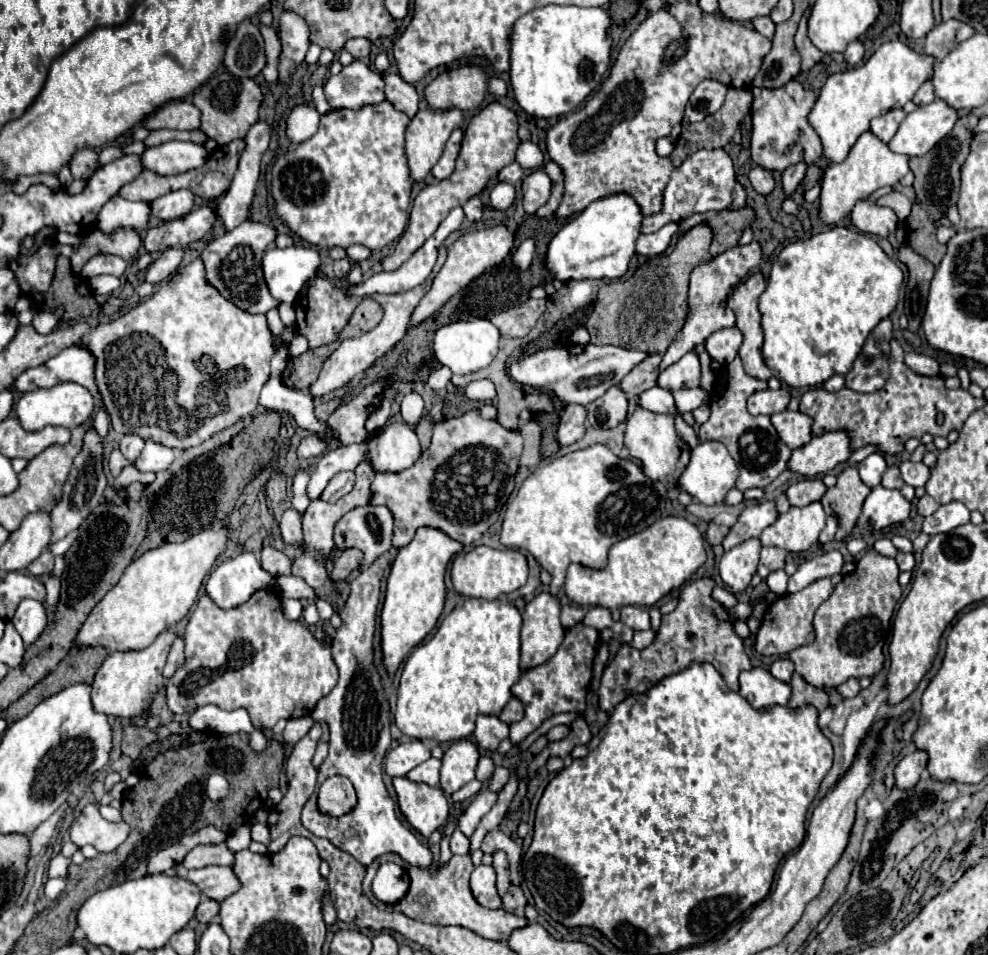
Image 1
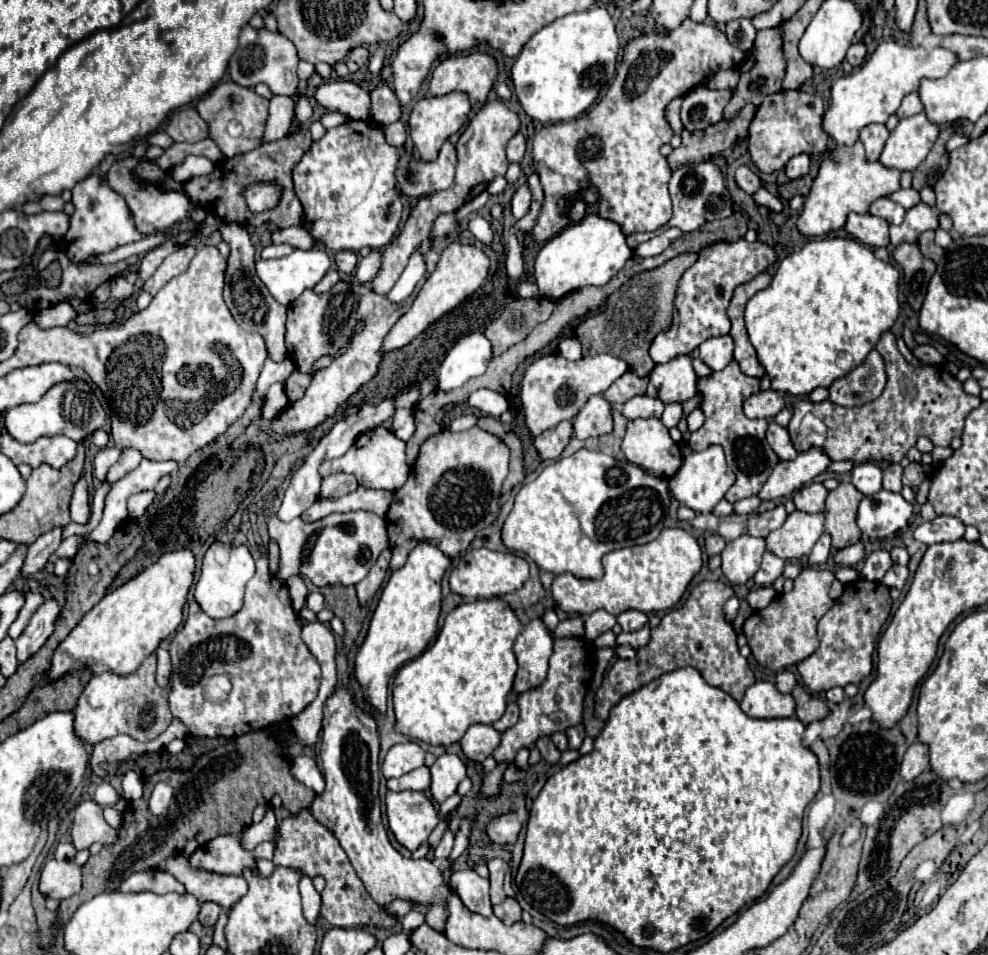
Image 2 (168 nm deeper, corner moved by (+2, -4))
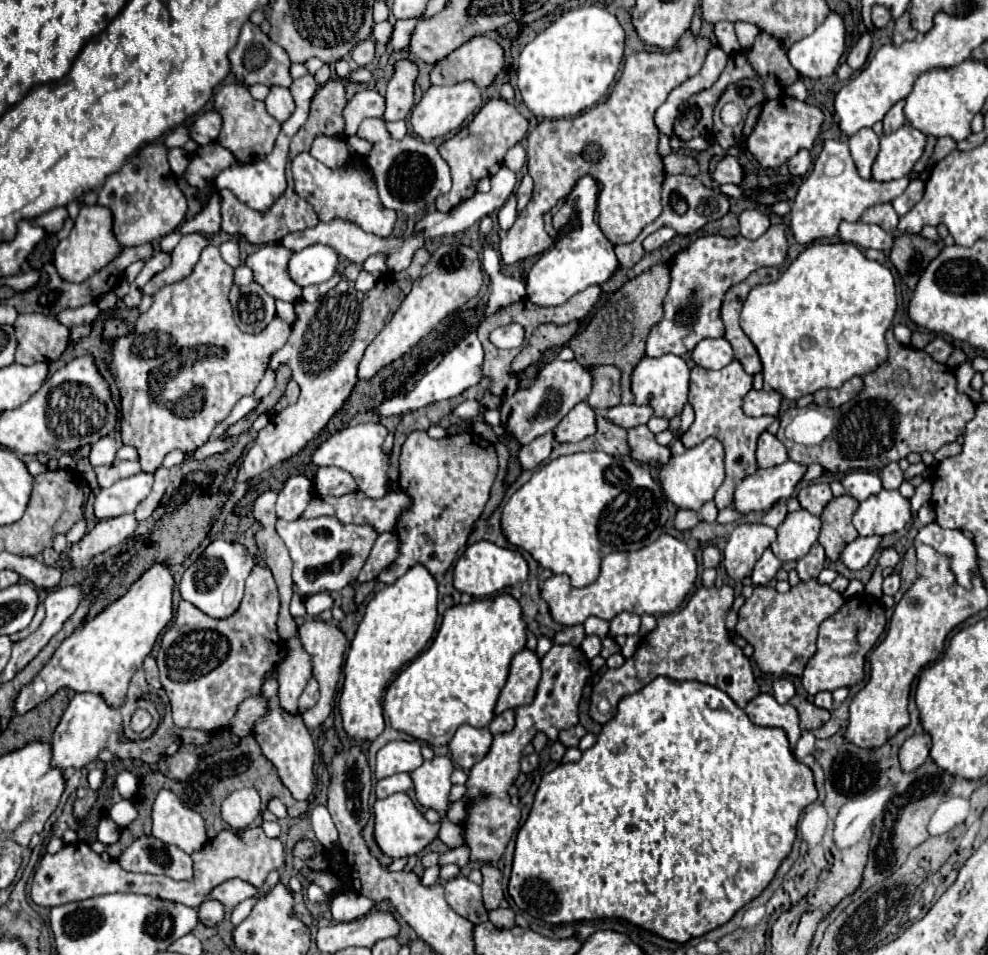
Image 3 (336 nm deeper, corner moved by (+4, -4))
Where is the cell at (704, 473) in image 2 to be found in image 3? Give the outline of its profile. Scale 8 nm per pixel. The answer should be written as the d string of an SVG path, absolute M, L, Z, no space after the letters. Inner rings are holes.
M708 437L704 443L686 449L682 455L674 455L668 465L660 469L660 485L666 497L680 509L700 511L702 505L714 499L716 489L724 481L724 447L718 439Z

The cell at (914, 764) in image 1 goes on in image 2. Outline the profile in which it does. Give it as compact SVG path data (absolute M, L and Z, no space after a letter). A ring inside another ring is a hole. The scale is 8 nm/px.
M916 741L914 745L910 745L910 749L904 755L902 761L902 769L900 775L904 781L912 781L914 777L918 777L924 769L928 767L928 747L920 741Z

